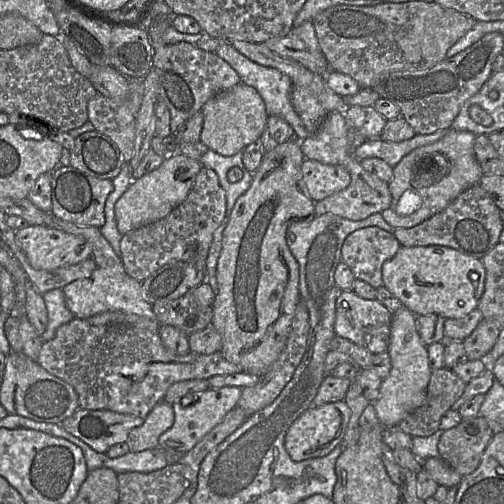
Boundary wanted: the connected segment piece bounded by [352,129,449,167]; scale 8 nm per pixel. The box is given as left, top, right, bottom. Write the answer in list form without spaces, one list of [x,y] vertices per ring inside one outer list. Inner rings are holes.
[[[449,129],[438,130],[431,134],[416,134],[414,137],[401,142],[390,142],[382,139],[367,139],[352,151],[353,156],[361,161],[366,158],[380,158],[390,166],[396,166],[413,150],[432,144],[441,139]]]

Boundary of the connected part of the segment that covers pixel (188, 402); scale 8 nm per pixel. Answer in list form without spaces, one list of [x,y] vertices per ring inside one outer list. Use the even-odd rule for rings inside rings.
[[[223,386],[209,388],[202,392],[185,395],[172,403],[174,423],[159,437],[159,447],[163,450],[175,450],[186,453],[191,450],[209,431],[221,423],[229,411],[237,407],[242,388],[237,386]]]

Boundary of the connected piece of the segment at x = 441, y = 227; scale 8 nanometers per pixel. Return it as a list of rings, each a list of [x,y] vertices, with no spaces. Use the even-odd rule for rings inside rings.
[[[479,185],[462,192],[445,209],[411,228],[396,228],[393,235],[403,247],[441,245],[482,259],[500,241],[503,229],[501,210]]]

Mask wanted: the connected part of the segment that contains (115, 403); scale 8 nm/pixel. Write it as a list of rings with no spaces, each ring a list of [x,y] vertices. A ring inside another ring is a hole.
[[[79,318],[61,325],[52,339],[44,341],[36,362],[47,372],[74,388],[79,408],[105,409],[141,418],[145,418],[155,405],[163,400],[166,391],[175,382],[191,379],[207,380],[215,375],[242,372],[241,367],[229,362],[220,351],[212,354],[190,351],[184,355],[177,355],[163,344],[158,331],[133,326],[95,326],[87,319]]]

